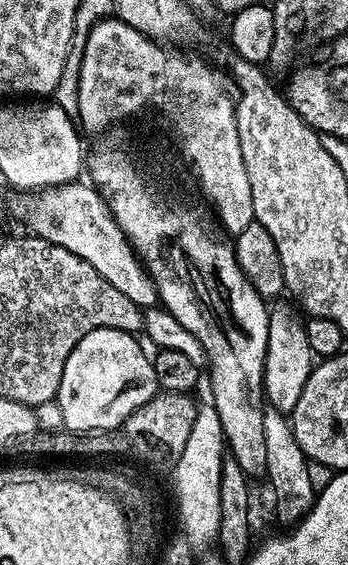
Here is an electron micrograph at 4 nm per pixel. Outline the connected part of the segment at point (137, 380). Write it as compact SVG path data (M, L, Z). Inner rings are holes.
M98 328L85 334L85 338L73 346L61 374L57 397L57 412L66 431L90 433L92 430L118 429L138 407L145 406L156 396L157 385L151 360L139 349L135 339L132 333L123 332L120 328Z

